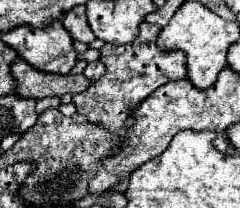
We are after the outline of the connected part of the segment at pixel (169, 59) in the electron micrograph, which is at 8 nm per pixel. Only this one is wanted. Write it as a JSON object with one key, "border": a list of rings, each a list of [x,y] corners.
{"border":[[[142,23],[134,43],[122,47],[106,43],[100,49],[100,61],[106,65],[106,73],[98,81],[94,81],[90,89],[72,97],[72,103],[78,107],[80,115],[84,115],[90,123],[110,133],[118,133],[124,129],[132,107],[136,107],[144,97],[148,97],[154,89],[162,87],[168,81],[178,81],[186,77],[186,55],[182,55],[182,51],[170,51],[170,53],[158,51],[156,47],[158,33],[160,33],[158,27]]]}

